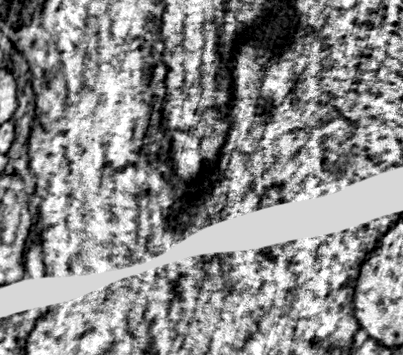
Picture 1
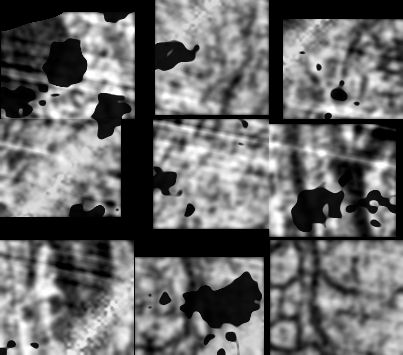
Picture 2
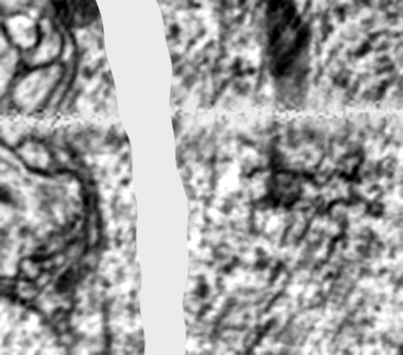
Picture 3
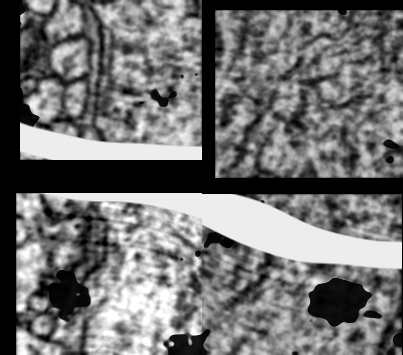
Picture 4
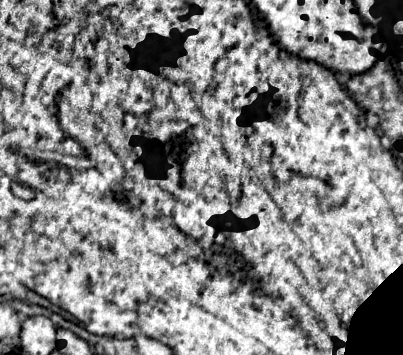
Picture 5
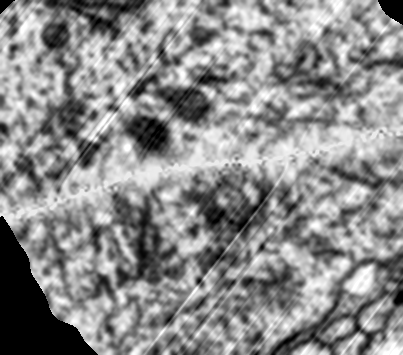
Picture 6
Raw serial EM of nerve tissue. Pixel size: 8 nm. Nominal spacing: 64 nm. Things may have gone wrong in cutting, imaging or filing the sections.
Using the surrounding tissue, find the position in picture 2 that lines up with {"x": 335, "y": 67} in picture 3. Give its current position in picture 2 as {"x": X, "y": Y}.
{"x": 385, "y": 227}

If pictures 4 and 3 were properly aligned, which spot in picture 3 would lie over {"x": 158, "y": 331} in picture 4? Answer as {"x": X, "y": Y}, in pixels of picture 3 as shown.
{"x": 191, "y": 297}

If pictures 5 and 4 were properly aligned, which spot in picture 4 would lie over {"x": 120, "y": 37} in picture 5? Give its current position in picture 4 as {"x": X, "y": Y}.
{"x": 366, "y": 58}

